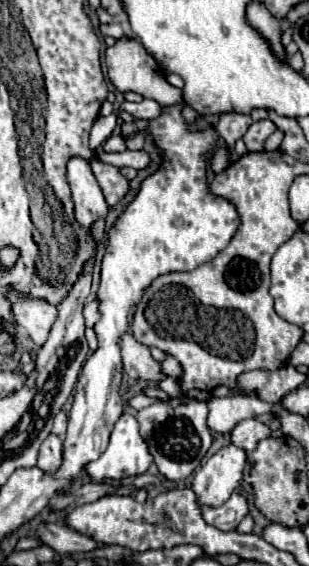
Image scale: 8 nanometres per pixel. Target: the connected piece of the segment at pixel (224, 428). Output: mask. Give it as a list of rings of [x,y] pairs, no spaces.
[[[229,396],[229,398],[211,398],[207,402],[209,416],[207,426],[217,434],[229,434],[241,420],[257,418],[263,414],[275,414],[277,404],[269,404],[259,398],[249,396]]]

